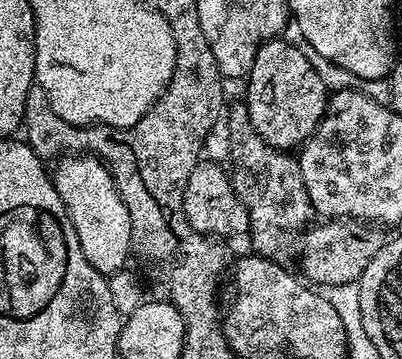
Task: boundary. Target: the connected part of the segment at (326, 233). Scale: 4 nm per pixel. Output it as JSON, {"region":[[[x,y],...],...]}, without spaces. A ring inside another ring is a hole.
{"region":[[[333,218],[320,223],[321,226],[309,225],[298,246],[300,266],[305,274],[303,277],[320,288],[341,286],[347,282],[359,283],[362,272],[366,272],[366,264],[374,260],[384,245],[385,235],[380,235],[375,225],[356,218]]]}

